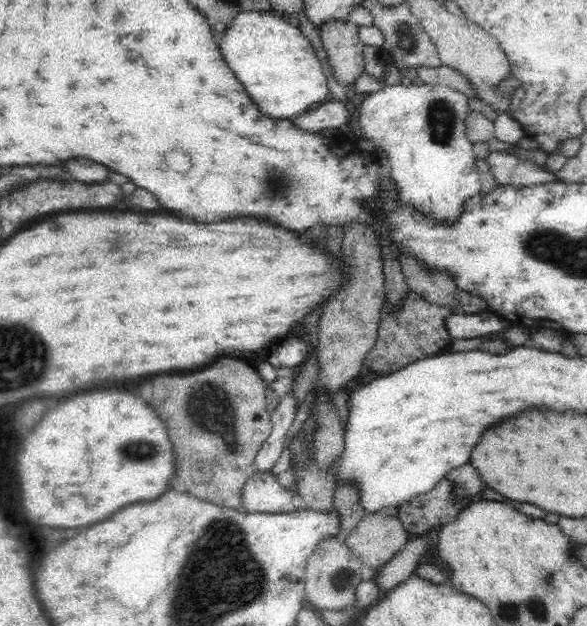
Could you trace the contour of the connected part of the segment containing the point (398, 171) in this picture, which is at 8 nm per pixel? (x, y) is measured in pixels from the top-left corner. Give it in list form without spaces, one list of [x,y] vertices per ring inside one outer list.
[[[415,82],[408,85],[385,85],[380,91],[365,95],[361,101],[359,127],[364,139],[382,147],[389,157],[390,179],[398,186],[402,202],[414,206],[430,218],[455,220],[460,215],[463,201],[480,192],[481,179],[476,169],[476,155],[470,138],[466,135],[466,119],[471,113],[468,96],[456,89],[440,84]]]

